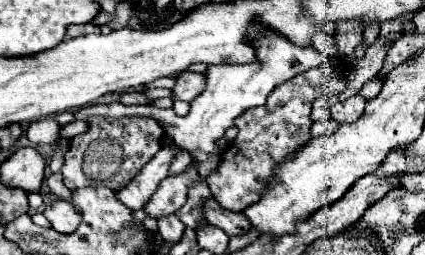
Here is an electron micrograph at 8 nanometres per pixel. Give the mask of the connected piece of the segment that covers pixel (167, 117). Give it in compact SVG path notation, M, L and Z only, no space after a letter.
M255 21L249 25L247 29L247 37L245 41L253 47L255 51L255 61L253 63L219 63L219 65L209 65L207 73L205 73L205 89L201 95L197 95L189 105L191 111L187 117L177 117L173 113L173 109L159 109L155 105L123 105L123 103L107 103L107 105L89 105L85 109L81 109L83 115L99 115L99 117L125 117L125 113L131 115L139 115L139 117L153 117L155 121L159 121L159 125L163 125L165 133L173 137L175 145L181 151L191 153L193 157L193 165L199 167L199 185L193 185L189 189L189 199L187 203L179 209L179 213L175 213L185 227L197 229L203 221L203 203L207 199L213 199L213 193L207 185L207 177L211 173L217 171L219 163L221 163L221 149L217 145L217 141L225 135L225 131L229 127L235 125L235 119L239 115L243 115L247 109L251 107L259 107L265 105L267 95L279 87L281 83L289 81L291 77L307 71L317 65L327 63L327 57L323 57L313 45L309 47L301 47L291 43L285 35L281 35L279 31L267 27L261 21Z

